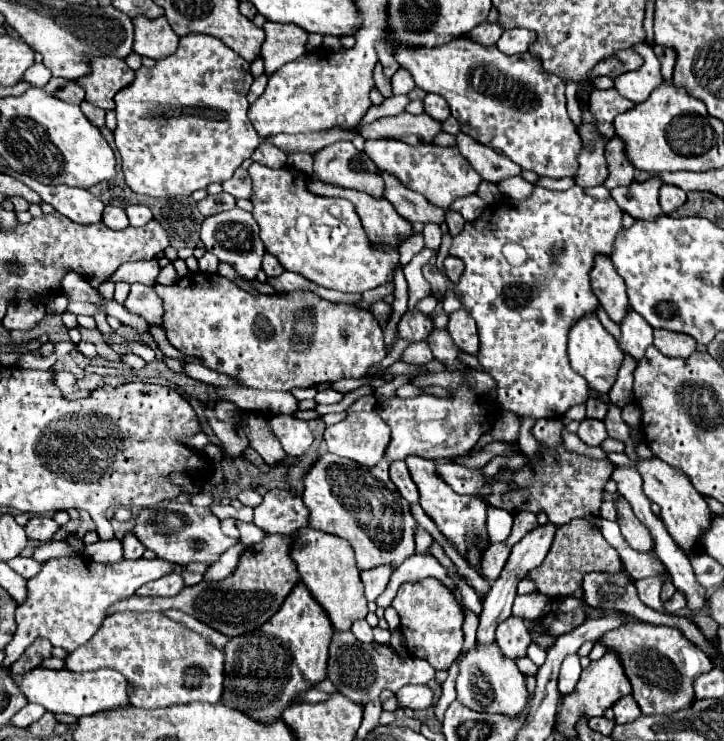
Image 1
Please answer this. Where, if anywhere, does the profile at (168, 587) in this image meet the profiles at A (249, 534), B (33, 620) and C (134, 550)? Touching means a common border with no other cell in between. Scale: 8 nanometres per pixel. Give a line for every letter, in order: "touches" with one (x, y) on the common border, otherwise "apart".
A: apart
B: touches (153, 580)
C: apart

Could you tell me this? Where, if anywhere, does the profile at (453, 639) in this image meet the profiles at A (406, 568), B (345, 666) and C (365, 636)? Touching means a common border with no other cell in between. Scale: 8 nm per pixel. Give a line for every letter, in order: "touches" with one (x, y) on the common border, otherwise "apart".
A: touches (398, 588)
B: touches (423, 660)
C: apart

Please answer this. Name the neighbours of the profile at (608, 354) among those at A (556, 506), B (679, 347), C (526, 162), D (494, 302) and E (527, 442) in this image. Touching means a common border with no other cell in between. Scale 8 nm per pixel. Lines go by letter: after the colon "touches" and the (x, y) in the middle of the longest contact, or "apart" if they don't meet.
A: apart
B: apart
C: apart
D: touches (567, 351)
E: apart

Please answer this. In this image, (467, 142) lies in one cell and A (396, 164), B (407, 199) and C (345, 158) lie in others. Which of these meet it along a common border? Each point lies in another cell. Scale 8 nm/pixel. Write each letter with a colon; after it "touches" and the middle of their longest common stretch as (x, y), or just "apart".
A: touches (468, 163)
B: apart
C: apart

